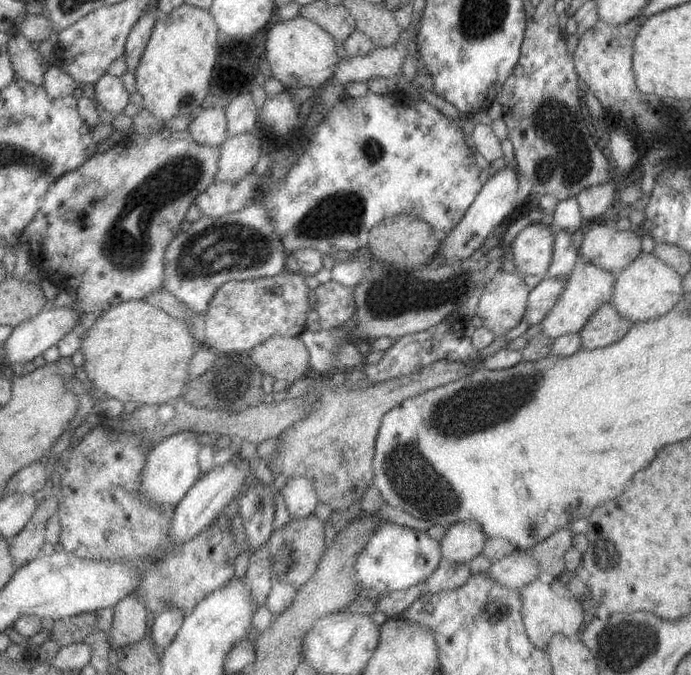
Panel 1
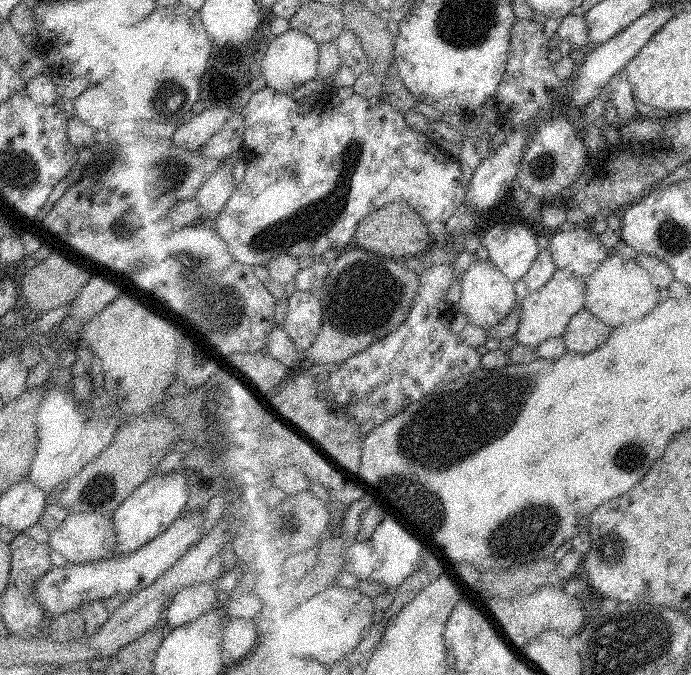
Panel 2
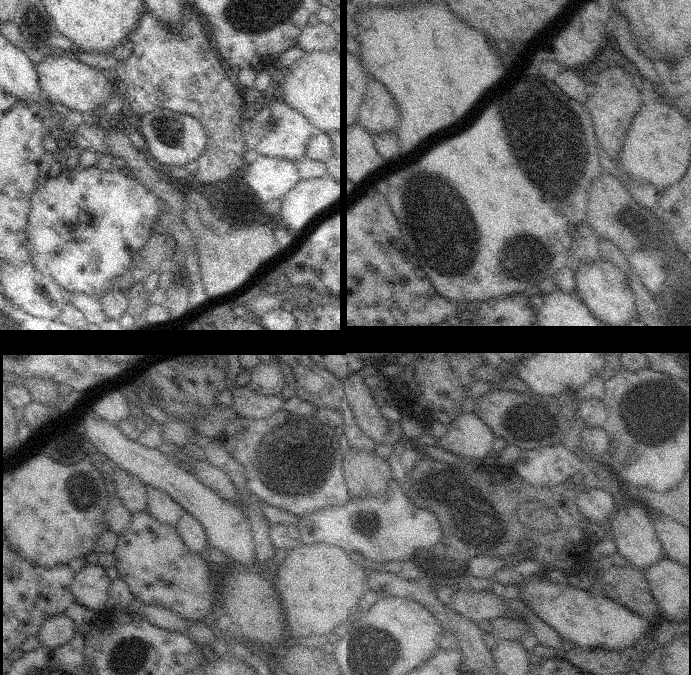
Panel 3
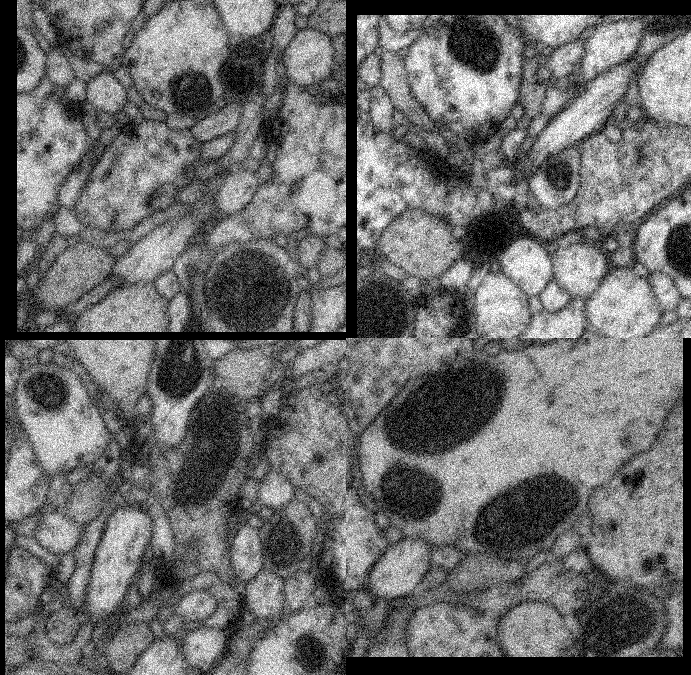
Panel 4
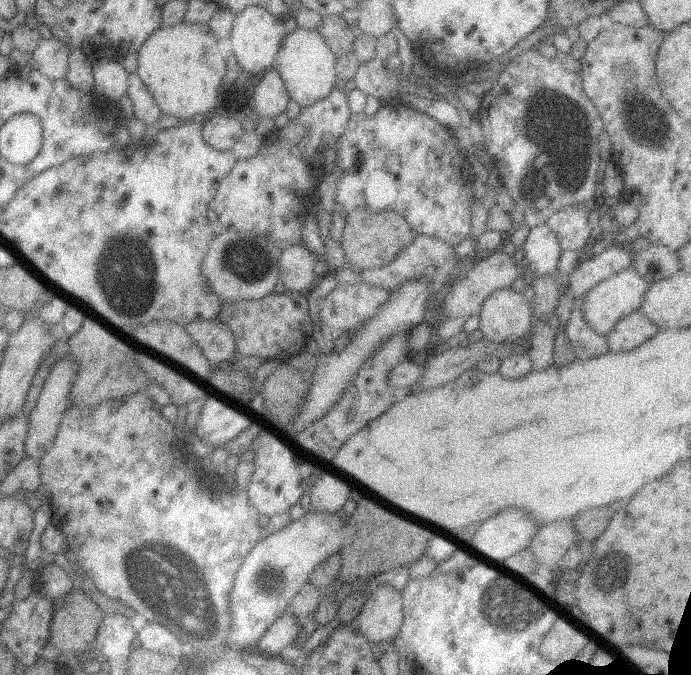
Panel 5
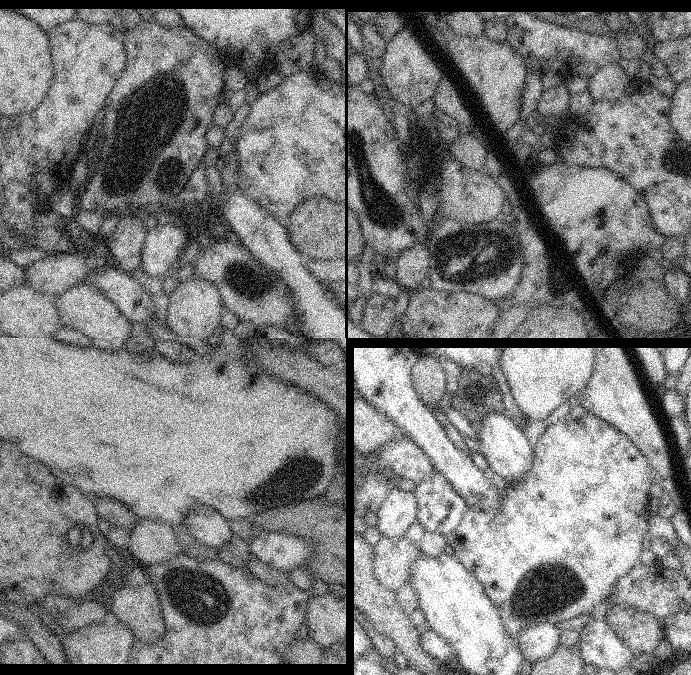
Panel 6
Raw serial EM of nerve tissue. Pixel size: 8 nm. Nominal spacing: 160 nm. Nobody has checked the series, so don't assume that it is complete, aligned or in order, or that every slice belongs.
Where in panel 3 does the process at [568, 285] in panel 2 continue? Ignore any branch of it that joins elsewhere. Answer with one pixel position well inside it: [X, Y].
[360, 162]

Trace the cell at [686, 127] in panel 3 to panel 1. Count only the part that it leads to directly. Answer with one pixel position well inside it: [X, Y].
[573, 666]

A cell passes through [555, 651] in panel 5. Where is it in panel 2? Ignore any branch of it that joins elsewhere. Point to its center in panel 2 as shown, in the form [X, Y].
[518, 621]

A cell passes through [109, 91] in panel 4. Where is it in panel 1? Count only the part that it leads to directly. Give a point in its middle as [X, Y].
[111, 93]

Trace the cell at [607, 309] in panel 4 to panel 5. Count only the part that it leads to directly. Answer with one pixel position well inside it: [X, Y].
[684, 300]

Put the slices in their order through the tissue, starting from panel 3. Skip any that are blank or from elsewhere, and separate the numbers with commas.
3, 4, 2, 1, 6, 5

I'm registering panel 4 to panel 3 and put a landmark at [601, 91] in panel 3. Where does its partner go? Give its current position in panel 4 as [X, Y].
[569, 573]

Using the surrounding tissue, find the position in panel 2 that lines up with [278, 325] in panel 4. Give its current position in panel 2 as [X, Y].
[245, 340]

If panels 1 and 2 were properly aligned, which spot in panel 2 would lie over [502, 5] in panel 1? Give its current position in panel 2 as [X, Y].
[491, 5]

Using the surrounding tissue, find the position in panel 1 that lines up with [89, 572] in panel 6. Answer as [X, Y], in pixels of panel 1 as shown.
[599, 596]

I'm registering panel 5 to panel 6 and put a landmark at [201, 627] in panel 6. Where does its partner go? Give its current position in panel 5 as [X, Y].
[505, 635]

